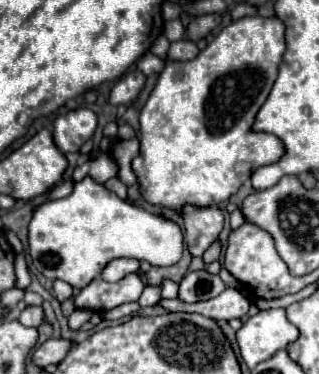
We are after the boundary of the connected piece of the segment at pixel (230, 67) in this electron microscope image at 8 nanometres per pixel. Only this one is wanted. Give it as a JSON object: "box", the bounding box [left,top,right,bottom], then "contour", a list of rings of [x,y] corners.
{"box":[133,17,285,213],"contour":[[[243,17],[231,25],[227,25],[225,29],[221,29],[221,33],[203,49],[199,51],[199,55],[191,61],[171,61],[171,59],[165,59],[165,67],[163,71],[159,73],[157,77],[157,83],[145,103],[145,107],[141,109],[141,151],[139,155],[133,159],[133,171],[137,175],[137,181],[139,181],[139,193],[141,197],[151,203],[151,205],[159,205],[159,207],[167,207],[175,213],[181,213],[181,209],[185,205],[195,205],[195,207],[219,207],[221,203],[227,203],[231,195],[235,195],[239,191],[239,187],[243,185],[243,181],[247,181],[251,177],[251,173],[257,169],[257,167],[263,167],[263,165],[269,165],[269,163],[275,163],[281,159],[281,155],[285,153],[283,149],[283,143],[275,137],[275,135],[269,135],[269,133],[255,133],[251,129],[253,125],[253,119],[255,119],[255,113],[259,111],[259,107],[265,103],[275,79],[277,79],[277,69],[279,69],[279,63],[281,63],[281,57],[285,53],[285,25],[277,19],[277,17]]]}

